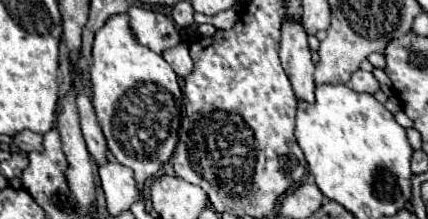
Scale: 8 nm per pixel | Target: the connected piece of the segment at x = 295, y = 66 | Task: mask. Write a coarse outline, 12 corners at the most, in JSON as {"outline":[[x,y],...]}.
{"outline":[[287,21],[279,57],[297,99],[313,103],[307,33]]}

